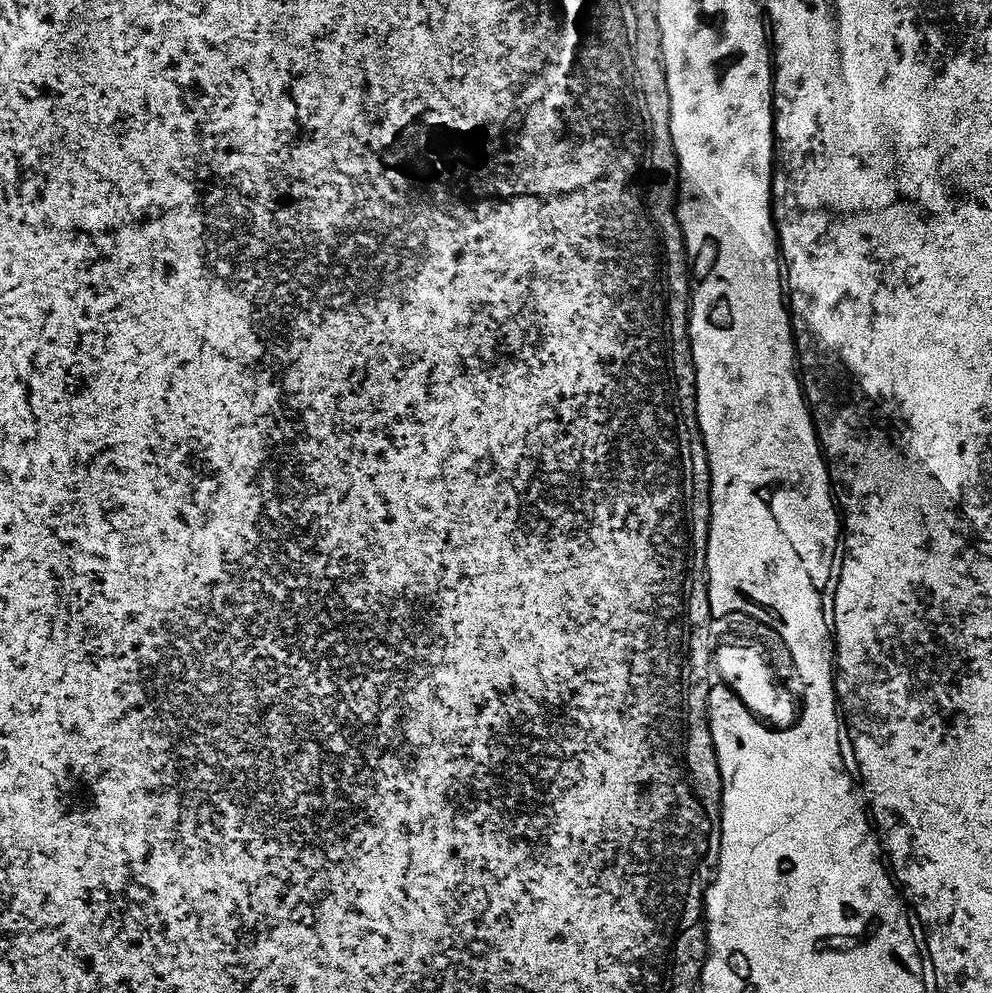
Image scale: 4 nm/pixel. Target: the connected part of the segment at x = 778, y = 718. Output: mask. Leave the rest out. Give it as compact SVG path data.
M764 628L762 632L751 632L745 636L733 634L728 640L728 645L724 648L724 653L721 656L719 653L718 668L720 664L721 678L732 687L729 693L731 701L737 703L738 708L742 709L749 716L749 719L752 719L753 723L781 733L783 731L796 731L796 728L804 725L804 702L808 698L810 681L803 677L802 692L798 692L792 686L788 686L788 682L776 672L774 658L772 658L772 642L776 642L776 636L778 636L778 632L772 628Z

